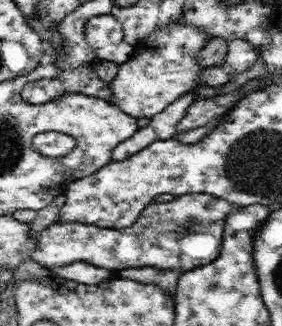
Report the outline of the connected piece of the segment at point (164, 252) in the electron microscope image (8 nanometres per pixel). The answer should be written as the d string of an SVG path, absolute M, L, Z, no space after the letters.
M190 193L178 195L172 201L150 203L132 226L121 230L58 220L39 233L32 259L48 270L86 262L116 274L126 268L148 266L186 273L218 259L226 216L233 206L230 201L213 194Z

